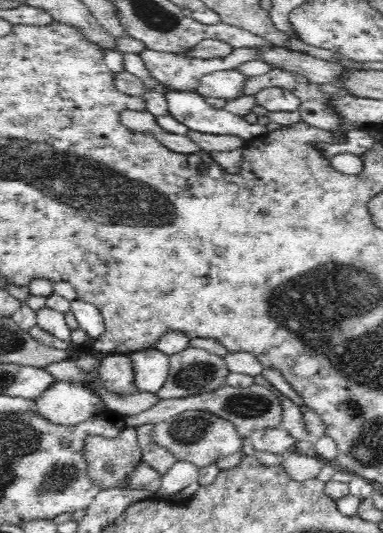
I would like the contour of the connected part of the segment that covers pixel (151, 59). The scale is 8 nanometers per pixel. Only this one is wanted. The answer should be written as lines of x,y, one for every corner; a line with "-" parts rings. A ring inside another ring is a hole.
257,47
235,48
228,56
219,59
192,58
190,56
184,56
183,54
158,52
149,48
145,48
140,53
140,56
147,68
147,74
143,77
148,82
150,80
156,80
160,84
163,84
165,88
179,90
180,92
196,92
199,80
211,72
216,70
232,70
240,66
240,64
248,62
248,60
259,59

